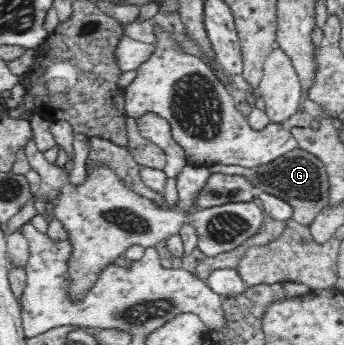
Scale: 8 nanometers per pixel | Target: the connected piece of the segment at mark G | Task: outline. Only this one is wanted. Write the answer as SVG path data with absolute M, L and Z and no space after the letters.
M300 148L287 152L274 163L262 165L258 168L244 168L243 166L228 166L224 174L240 174L250 180L258 192L264 191L290 203L293 208L293 220L302 226L309 226L316 220L316 216L327 207L328 175L322 161L316 156Z

